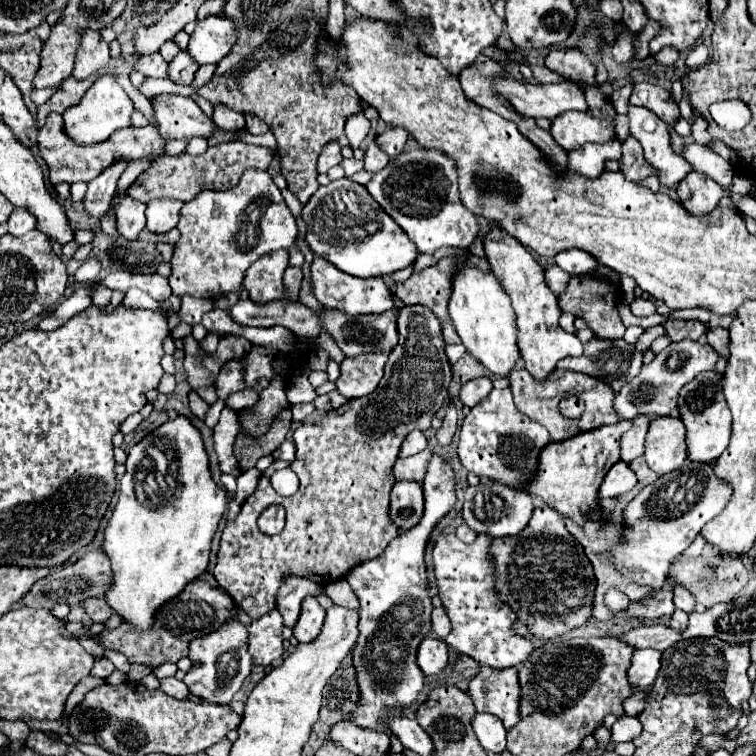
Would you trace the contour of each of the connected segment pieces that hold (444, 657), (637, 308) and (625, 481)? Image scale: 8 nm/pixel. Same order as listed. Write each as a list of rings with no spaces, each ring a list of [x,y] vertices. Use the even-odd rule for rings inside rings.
[[[426,636],[418,646],[418,666],[424,674],[438,674],[448,662],[448,646],[444,640]]]
[[[636,298],[632,302],[632,314],[634,316],[652,316],[656,312],[656,306],[652,300],[642,300],[642,298]]]
[[[616,462],[608,470],[598,494],[600,494],[600,498],[618,498],[620,494],[632,490],[634,486],[636,486],[636,474],[628,468],[628,464]]]

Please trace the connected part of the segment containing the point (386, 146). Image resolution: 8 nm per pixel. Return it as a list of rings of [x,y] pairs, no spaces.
[[[388,128],[386,132],[382,132],[376,142],[378,146],[388,154],[388,156],[398,156],[404,150],[404,142],[408,138],[408,132],[402,128]]]

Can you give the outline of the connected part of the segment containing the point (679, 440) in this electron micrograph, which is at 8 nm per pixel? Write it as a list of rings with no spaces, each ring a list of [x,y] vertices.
[[[680,416],[654,418],[650,422],[644,460],[660,476],[678,470],[686,462],[686,428]]]

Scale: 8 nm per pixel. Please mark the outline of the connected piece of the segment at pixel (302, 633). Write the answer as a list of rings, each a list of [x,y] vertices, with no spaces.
[[[306,596],[302,602],[300,618],[294,626],[294,638],[298,642],[312,642],[322,630],[324,616],[326,616],[326,610],[318,604],[318,600],[314,596]]]

